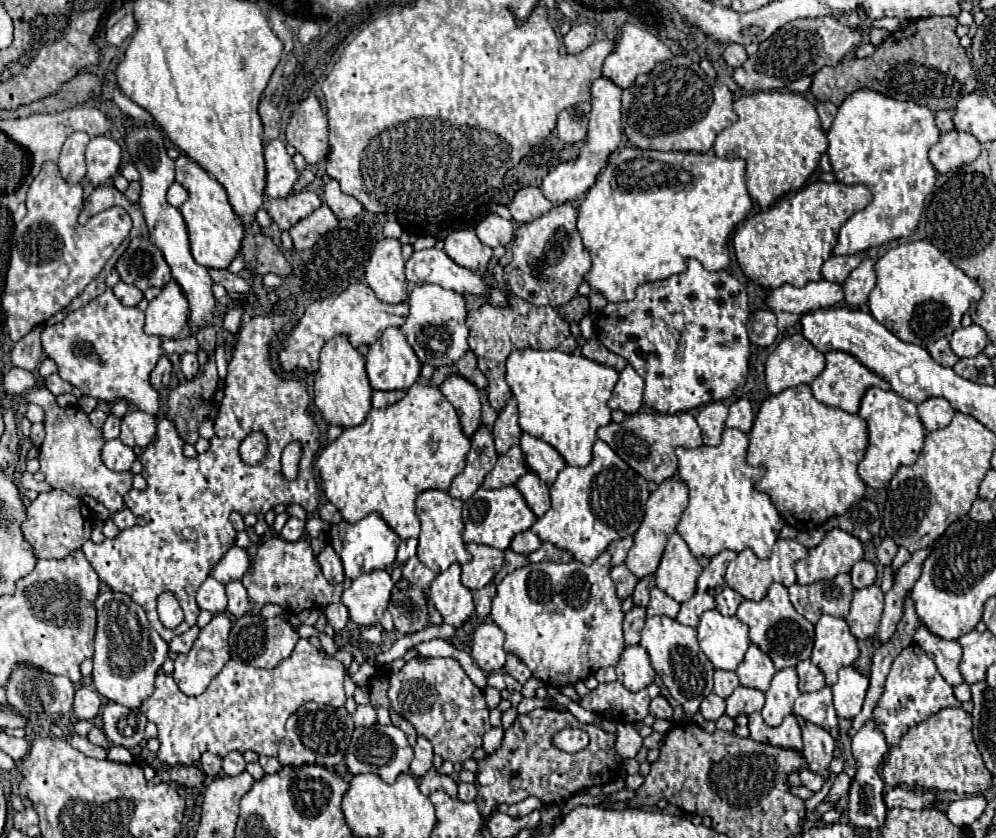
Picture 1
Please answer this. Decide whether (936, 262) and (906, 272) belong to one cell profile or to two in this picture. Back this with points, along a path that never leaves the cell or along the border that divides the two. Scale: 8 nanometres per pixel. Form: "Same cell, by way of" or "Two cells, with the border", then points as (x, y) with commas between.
Same cell, by way of (937, 268)

